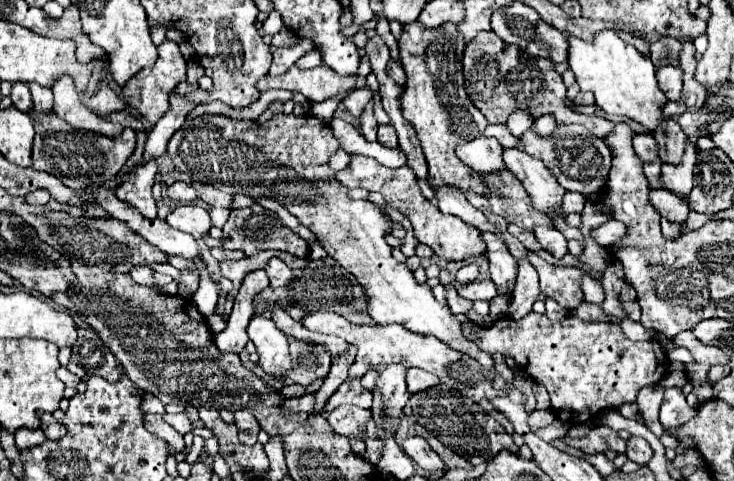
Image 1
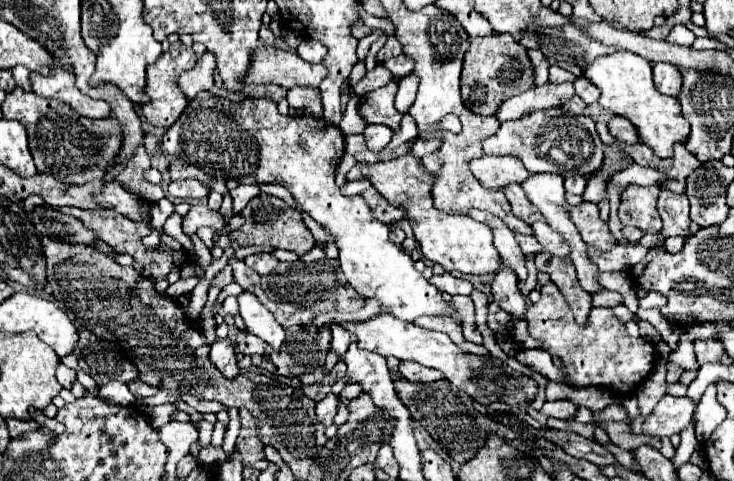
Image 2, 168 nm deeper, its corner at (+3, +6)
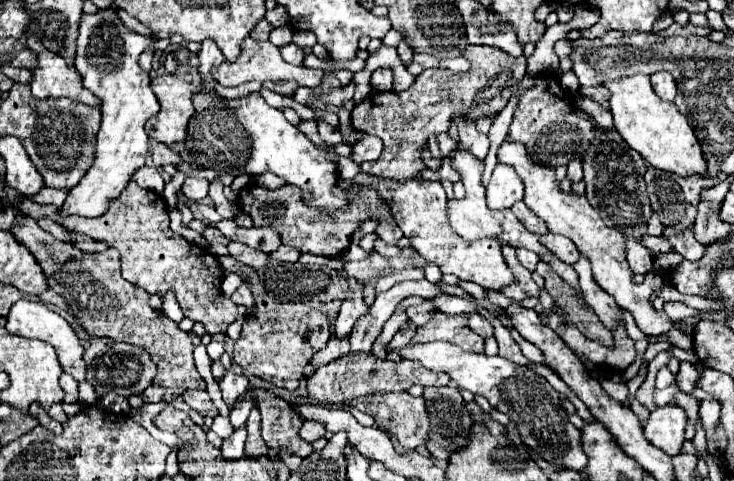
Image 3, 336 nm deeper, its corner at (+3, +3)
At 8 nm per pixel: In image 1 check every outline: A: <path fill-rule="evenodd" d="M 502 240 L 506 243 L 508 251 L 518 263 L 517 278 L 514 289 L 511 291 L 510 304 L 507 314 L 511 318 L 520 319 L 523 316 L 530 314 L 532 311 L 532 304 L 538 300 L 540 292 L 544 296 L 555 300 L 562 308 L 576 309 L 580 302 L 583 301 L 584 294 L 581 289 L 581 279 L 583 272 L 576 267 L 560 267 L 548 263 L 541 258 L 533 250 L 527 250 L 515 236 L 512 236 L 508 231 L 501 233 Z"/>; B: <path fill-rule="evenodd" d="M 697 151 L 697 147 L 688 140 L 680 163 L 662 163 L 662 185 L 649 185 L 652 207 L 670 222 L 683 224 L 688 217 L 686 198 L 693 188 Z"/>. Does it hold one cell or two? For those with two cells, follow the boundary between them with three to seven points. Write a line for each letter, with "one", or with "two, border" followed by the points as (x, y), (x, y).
A: two, border (527, 250), (526, 257), (538, 275), (538, 286), (541, 291)
B: two, border (651, 189), (662, 187), (672, 190), (685, 198)

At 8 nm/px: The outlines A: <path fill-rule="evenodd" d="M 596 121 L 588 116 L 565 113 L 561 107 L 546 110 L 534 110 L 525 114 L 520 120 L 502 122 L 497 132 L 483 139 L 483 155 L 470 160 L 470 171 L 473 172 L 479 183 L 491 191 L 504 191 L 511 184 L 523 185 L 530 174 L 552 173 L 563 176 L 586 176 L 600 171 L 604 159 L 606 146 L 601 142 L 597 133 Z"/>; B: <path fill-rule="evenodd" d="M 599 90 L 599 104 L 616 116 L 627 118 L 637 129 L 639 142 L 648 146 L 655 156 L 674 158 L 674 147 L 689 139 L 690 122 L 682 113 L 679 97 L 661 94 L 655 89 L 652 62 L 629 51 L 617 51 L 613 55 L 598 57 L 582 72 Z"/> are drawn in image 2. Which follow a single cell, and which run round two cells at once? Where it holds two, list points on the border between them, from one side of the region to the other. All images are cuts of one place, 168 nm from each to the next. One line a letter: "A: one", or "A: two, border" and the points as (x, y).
A: two, border (483, 153), (512, 155), (530, 173)
B: one

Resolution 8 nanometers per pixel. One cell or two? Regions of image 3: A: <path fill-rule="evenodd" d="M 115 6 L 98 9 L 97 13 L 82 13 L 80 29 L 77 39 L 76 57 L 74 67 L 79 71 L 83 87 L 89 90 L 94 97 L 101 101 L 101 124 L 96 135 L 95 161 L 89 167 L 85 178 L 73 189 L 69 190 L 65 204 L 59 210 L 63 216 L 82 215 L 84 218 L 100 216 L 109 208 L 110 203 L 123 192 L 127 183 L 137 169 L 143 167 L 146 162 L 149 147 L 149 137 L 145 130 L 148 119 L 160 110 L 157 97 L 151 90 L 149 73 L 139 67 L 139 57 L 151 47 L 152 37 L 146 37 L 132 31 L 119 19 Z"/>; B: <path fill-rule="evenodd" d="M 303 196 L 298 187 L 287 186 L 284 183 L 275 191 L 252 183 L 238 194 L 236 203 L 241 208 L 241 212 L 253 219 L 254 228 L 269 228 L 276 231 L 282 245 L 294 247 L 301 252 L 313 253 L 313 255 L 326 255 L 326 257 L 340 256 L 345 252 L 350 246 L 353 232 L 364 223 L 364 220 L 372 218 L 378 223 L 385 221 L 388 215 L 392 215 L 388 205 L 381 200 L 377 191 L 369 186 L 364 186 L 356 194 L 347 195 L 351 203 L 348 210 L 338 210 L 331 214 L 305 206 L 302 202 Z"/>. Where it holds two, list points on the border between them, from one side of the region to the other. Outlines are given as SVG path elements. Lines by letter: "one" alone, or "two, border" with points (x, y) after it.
A: one
B: one

